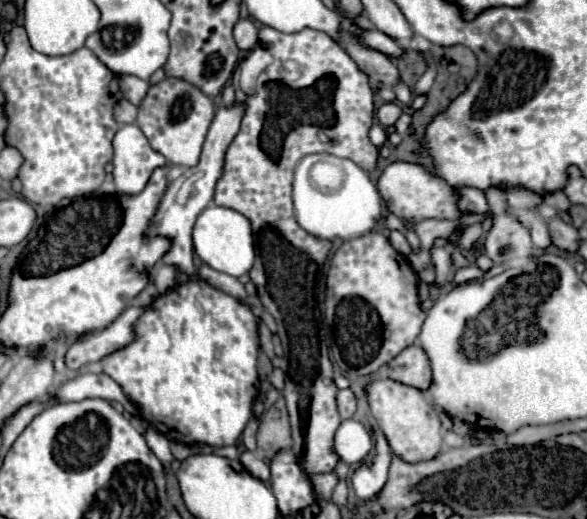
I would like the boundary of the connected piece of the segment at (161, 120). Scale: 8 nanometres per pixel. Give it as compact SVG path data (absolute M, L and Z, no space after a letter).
M167 78L163 84L155 84L147 92L145 100L139 106L137 126L147 136L151 148L163 154L169 164L191 168L199 162L201 146L213 116L215 116L215 106L213 100L209 100L209 96L205 96L199 88L185 84L183 80Z

